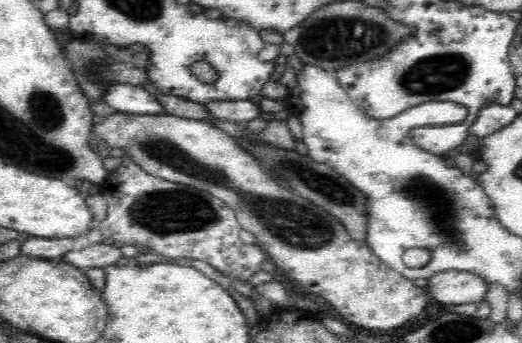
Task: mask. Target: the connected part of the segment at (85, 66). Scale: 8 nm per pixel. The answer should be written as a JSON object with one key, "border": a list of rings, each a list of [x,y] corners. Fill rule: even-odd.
{"border":[[[71,38],[65,44],[63,54],[70,64],[70,71],[75,74],[81,92],[91,103],[101,102],[111,85],[142,87],[143,84],[152,82],[152,79],[148,76],[151,55],[148,47],[140,43],[131,43],[126,47],[116,47],[111,43],[97,44],[95,40],[93,42],[81,42],[77,38]]]}

